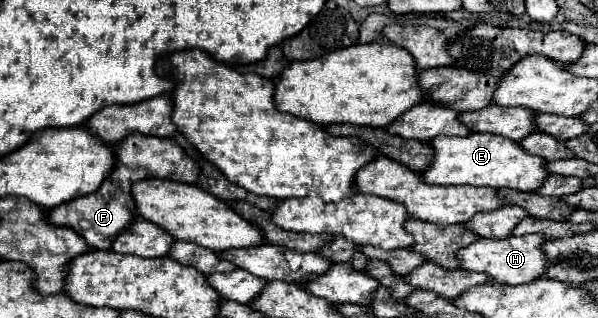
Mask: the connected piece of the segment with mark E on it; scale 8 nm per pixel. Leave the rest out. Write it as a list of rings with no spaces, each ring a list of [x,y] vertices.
[[[472,133],[468,137],[438,137],[432,139],[434,159],[422,173],[422,179],[432,185],[474,185],[474,187],[512,187],[520,191],[536,191],[544,185],[550,171],[546,161],[530,155],[518,141],[492,133]]]

